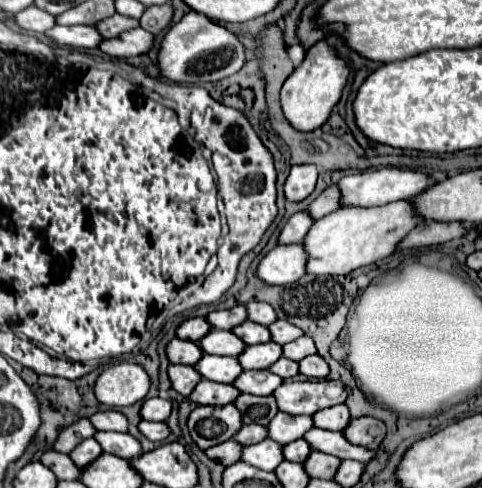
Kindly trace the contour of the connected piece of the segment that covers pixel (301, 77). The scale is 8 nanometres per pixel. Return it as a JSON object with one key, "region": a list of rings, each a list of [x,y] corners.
{"region":[[[326,41],[316,43],[306,53],[302,65],[286,79],[280,91],[280,107],[282,107],[282,113],[286,115],[286,121],[296,131],[306,131],[306,133],[322,127],[330,117],[332,107],[340,101],[346,79],[348,79],[346,63],[334,53],[334,49],[330,49]]]}

